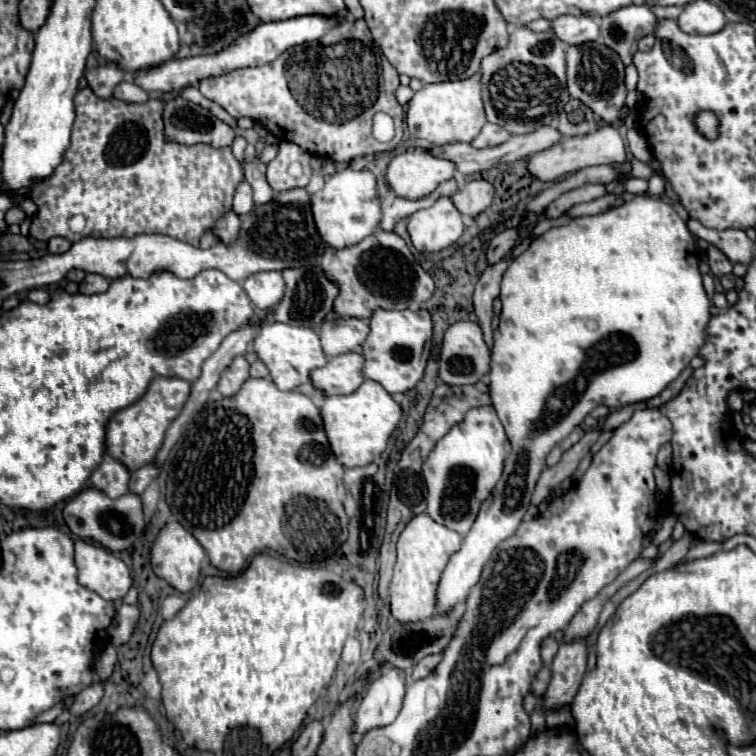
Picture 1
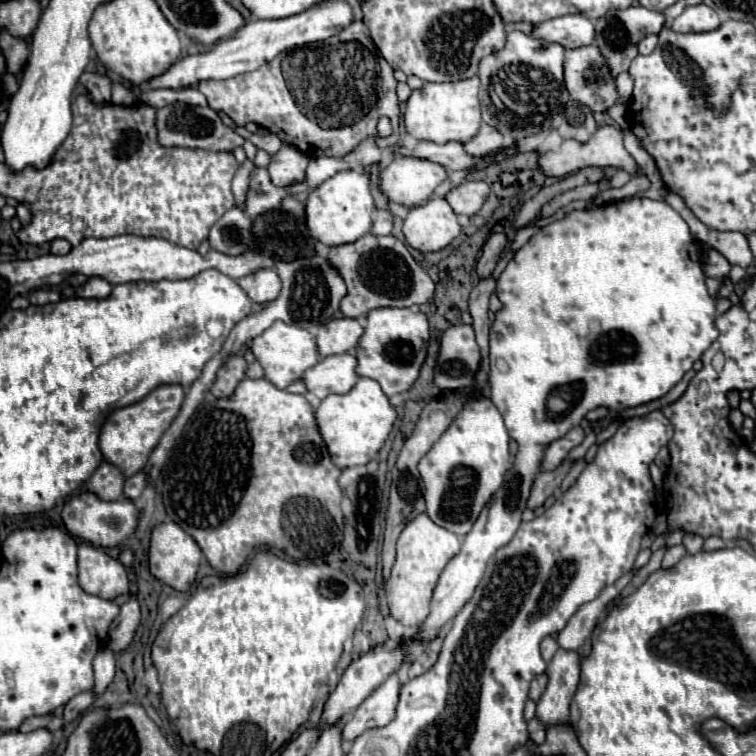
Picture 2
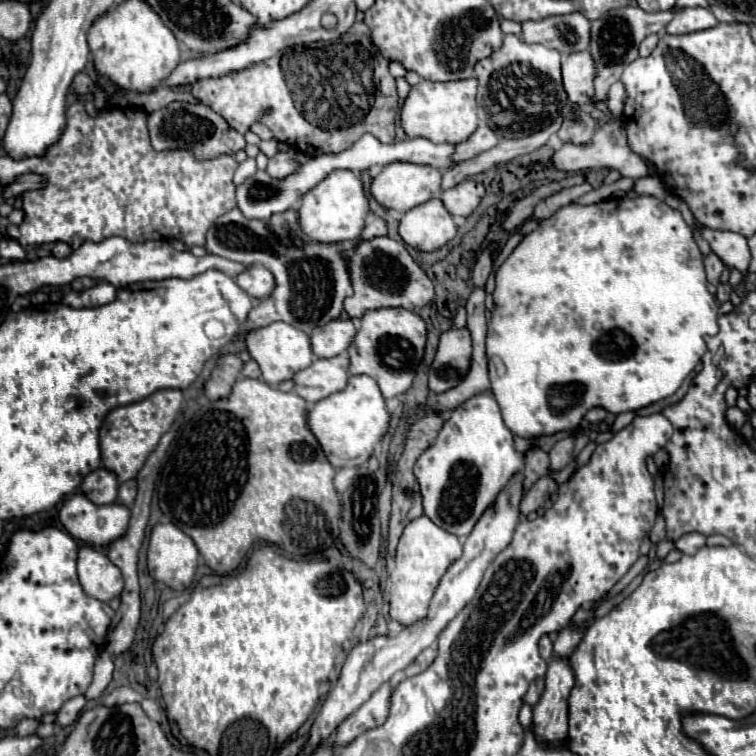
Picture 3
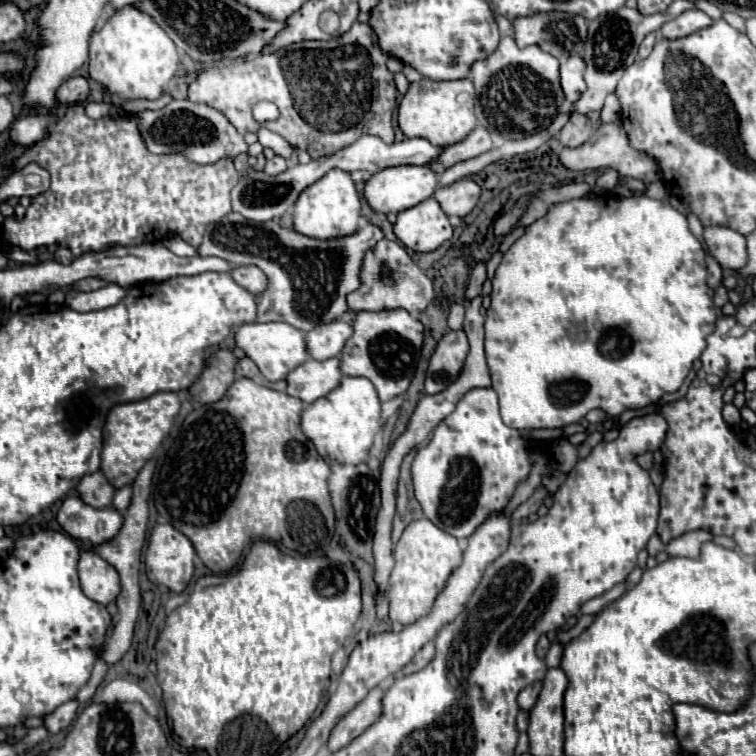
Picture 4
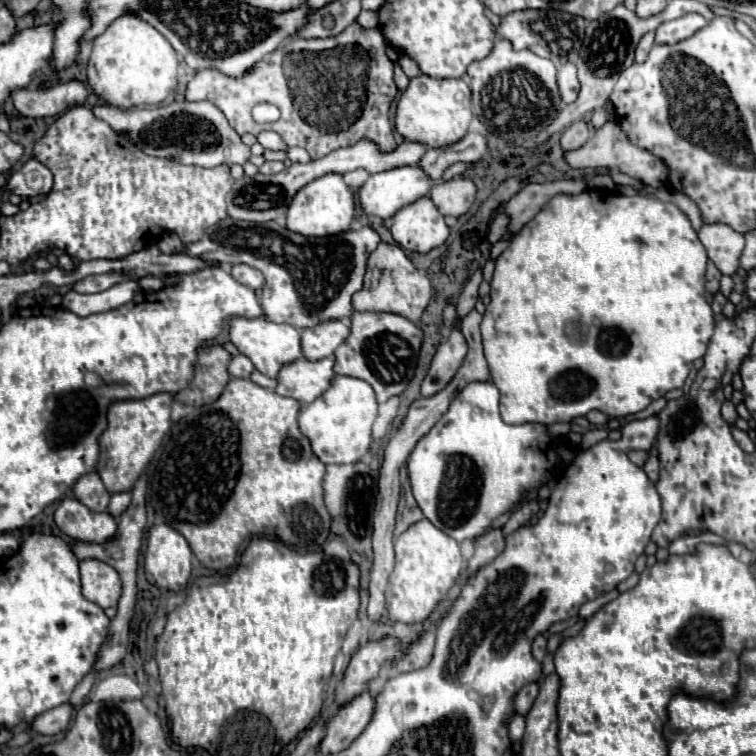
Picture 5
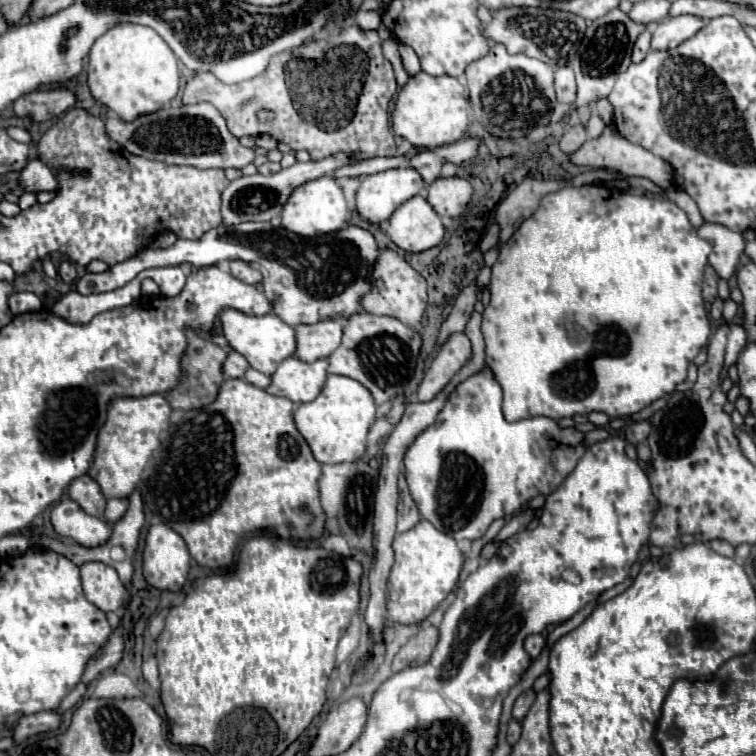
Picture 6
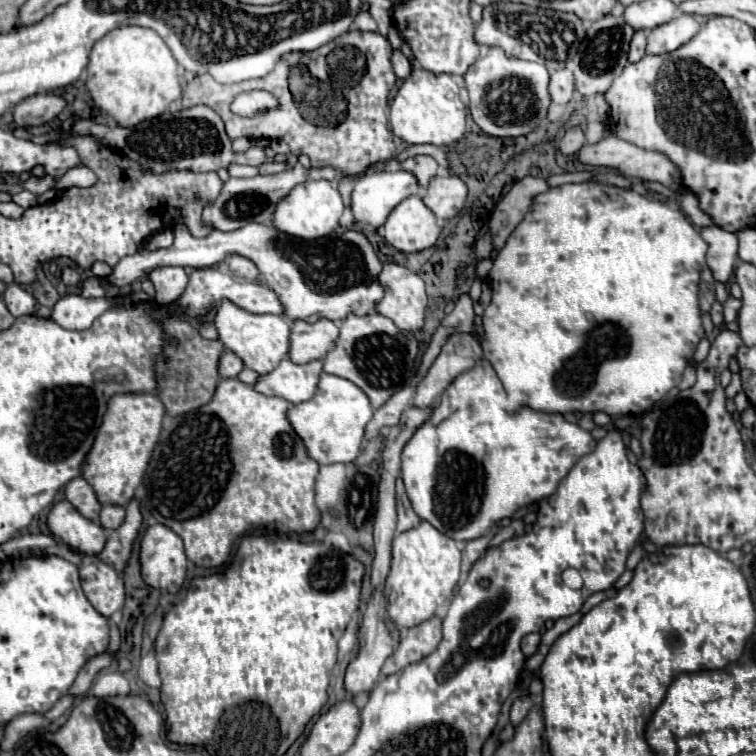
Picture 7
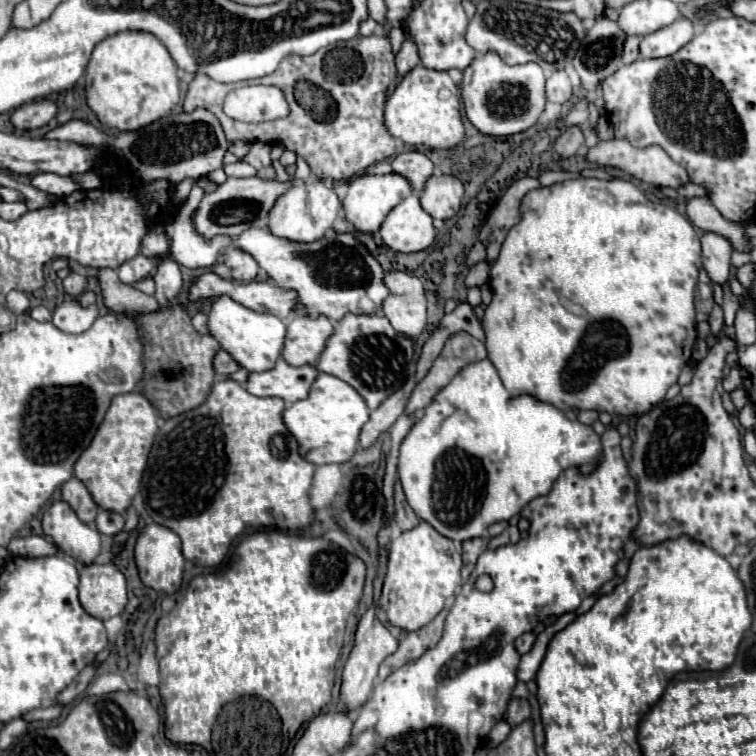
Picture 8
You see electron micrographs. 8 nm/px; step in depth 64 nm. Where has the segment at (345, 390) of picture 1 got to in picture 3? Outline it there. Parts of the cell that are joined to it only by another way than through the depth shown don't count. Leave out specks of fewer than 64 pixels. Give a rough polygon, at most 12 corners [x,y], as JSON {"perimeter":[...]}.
{"perimeter":[[348,354],[314,360],[294,392],[318,402],[348,384]]}

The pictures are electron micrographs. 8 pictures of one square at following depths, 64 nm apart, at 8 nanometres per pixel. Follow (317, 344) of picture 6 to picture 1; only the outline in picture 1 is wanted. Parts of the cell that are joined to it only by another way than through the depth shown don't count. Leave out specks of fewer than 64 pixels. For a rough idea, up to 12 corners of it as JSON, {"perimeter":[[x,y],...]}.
{"perimeter":[[360,318],[322,324],[320,340],[332,358],[362,346],[370,326]]}

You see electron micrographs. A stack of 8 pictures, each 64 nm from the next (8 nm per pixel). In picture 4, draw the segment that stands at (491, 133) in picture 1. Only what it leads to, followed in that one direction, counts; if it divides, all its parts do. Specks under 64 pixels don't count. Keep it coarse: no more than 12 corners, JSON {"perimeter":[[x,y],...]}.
{"perimeter":[[474,128],[466,140],[446,146],[434,172],[476,158],[492,148],[490,132]]}

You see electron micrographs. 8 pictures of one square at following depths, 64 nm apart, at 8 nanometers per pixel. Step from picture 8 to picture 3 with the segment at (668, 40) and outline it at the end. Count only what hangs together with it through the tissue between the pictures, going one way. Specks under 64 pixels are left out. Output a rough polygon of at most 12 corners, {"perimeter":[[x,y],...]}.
{"perimeter":[[684,8],[666,26],[668,34],[714,28],[708,8]]}

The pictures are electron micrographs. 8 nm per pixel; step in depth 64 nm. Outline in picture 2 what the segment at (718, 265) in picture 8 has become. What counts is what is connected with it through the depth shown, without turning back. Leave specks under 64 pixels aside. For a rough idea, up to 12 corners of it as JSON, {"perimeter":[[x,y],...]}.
{"perimeter":[[669,191],[665,201],[680,212],[693,236],[716,248],[730,264],[748,268],[752,250],[742,232],[708,228]]}

